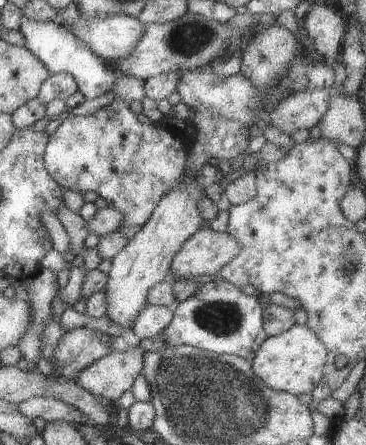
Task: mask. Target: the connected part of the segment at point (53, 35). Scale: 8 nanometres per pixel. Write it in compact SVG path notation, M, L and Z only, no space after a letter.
M21 16L19 32L25 38L25 48L29 52L33 52L45 64L50 75L58 73L68 74L78 83L78 91L86 98L99 97L101 94L107 93L112 88L114 81L120 76L114 70L113 65L93 54L89 50L89 46L81 44L73 32L65 30L63 26L60 26L54 20L35 21Z

